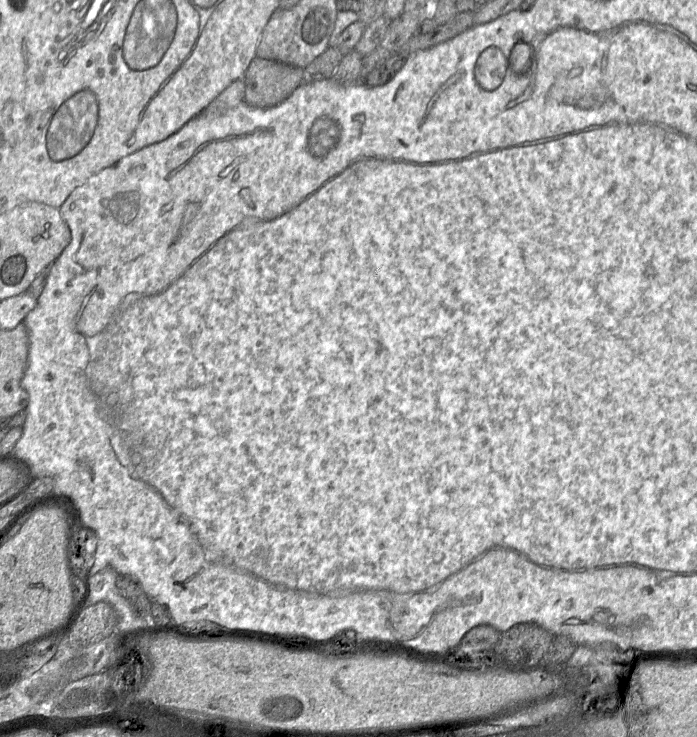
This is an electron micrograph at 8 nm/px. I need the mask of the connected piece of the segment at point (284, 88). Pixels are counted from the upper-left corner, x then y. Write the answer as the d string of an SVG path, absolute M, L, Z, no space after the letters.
M255 57L242 79L246 104L265 110L284 102L304 83L304 69Z

